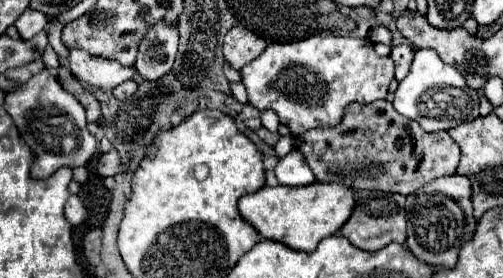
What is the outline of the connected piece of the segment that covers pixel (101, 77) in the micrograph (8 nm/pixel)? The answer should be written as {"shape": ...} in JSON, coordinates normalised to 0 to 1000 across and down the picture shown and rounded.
{"shape":[[[141,180],[137,194],[137,237],[141,259],[173,295],[177,309],[201,324],[201,331],[225,331],[225,317],[249,288],[260,288],[268,273],[268,237],[245,237],[233,216],[209,216],[189,209],[173,187]]]}

